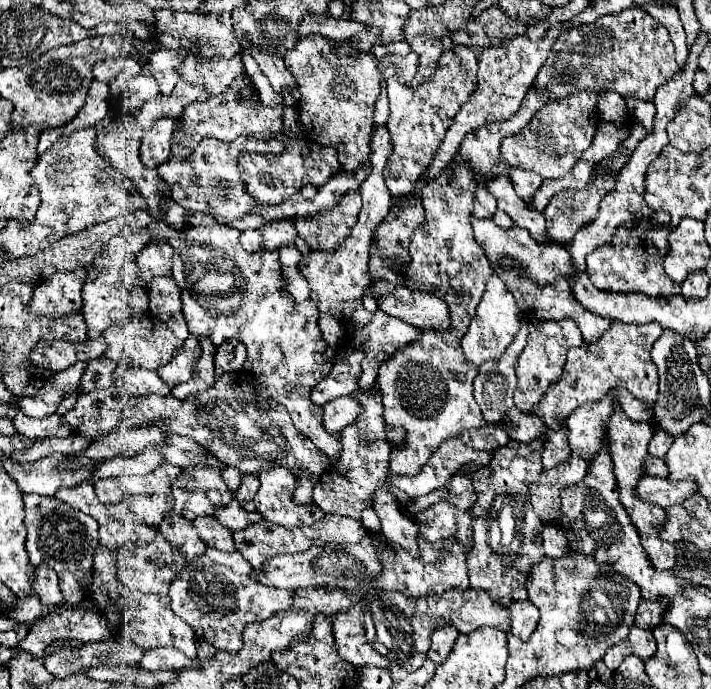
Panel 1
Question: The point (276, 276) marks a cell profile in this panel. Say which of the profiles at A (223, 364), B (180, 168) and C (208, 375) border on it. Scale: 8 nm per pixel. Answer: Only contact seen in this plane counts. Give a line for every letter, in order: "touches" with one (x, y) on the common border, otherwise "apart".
A: touches (243, 345)
B: touches (210, 216)
C: touches (210, 340)

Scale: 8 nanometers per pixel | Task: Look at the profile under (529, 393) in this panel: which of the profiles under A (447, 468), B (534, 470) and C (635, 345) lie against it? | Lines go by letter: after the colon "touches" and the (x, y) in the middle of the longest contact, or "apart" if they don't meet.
A: apart
B: apart
C: touches (561, 376)

